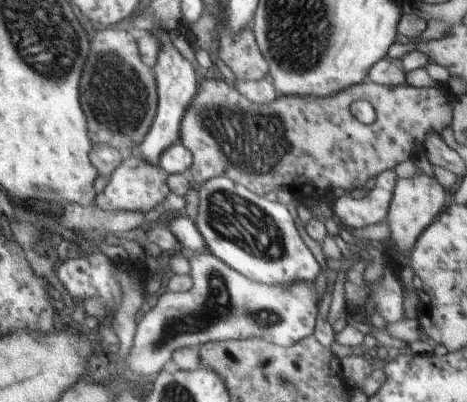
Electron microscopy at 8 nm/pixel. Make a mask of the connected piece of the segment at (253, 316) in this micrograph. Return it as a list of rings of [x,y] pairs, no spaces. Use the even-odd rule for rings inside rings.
[[[198,252],[190,258],[194,286],[186,292],[165,292],[141,319],[136,327],[134,341],[127,357],[119,359],[117,365],[123,365],[123,376],[128,381],[136,381],[141,377],[151,377],[166,367],[171,367],[171,357],[175,349],[181,347],[200,347],[207,342],[228,339],[249,339],[261,337],[263,341],[274,342],[275,345],[292,346],[307,339],[315,333],[315,283],[295,281],[289,285],[267,286],[256,280],[245,277],[215,254]]]

